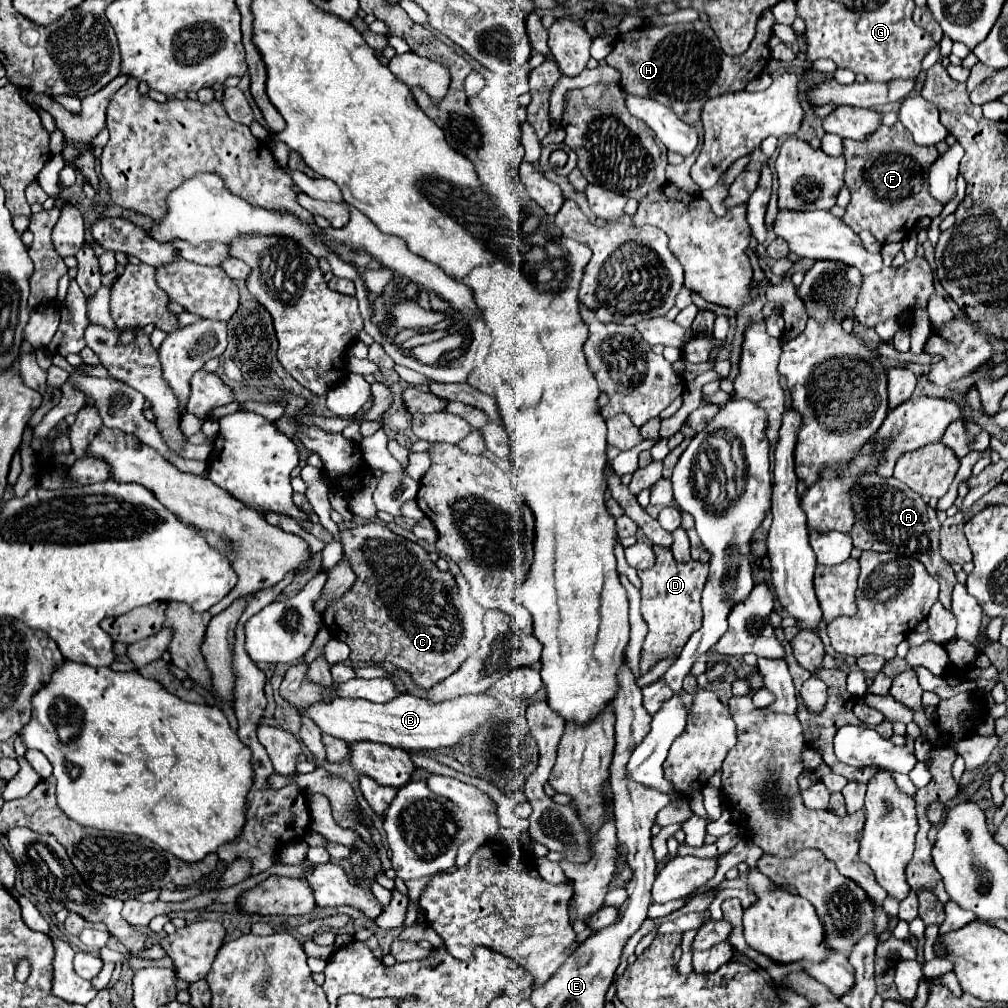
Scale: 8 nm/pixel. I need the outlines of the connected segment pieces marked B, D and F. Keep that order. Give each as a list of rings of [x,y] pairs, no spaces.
[[[397,695],[389,703],[373,703],[363,699],[333,699],[331,703],[313,703],[301,713],[311,715],[311,719],[321,727],[323,733],[333,735],[343,741],[375,741],[387,743],[397,749],[441,749],[459,743],[465,735],[477,731],[491,715],[501,707],[501,703],[487,695],[463,695],[443,703],[429,703],[413,695]]]
[[[655,545],[655,565],[647,571],[639,571],[641,579],[641,615],[649,627],[641,649],[639,669],[641,675],[649,673],[659,661],[673,659],[681,653],[691,633],[701,625],[701,589],[707,579],[707,565],[697,561],[677,563],[669,549]]]
[[[901,123],[881,127],[867,141],[843,139],[843,155],[847,159],[845,185],[851,193],[851,201],[845,207],[843,221],[855,231],[869,231],[881,245],[891,241],[903,241],[913,231],[919,217],[937,217],[943,209],[927,193],[927,173],[937,161],[935,147],[919,147],[911,141],[911,133]]]

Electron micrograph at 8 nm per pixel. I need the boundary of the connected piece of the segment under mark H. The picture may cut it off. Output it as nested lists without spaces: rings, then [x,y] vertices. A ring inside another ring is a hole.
[[[771,11],[763,13],[763,17],[759,17],[757,33],[755,33],[755,39],[751,41],[751,47],[739,57],[725,55],[719,47],[719,39],[713,33],[713,29],[699,19],[693,23],[635,29],[631,33],[623,35],[615,43],[613,51],[607,55],[605,61],[621,73],[623,85],[629,87],[627,93],[651,97],[651,99],[663,103],[665,107],[673,109],[681,121],[689,123],[699,133],[697,151],[691,157],[687,157],[683,165],[667,167],[667,185],[673,185],[679,191],[699,193],[699,187],[689,179],[689,169],[691,169],[693,161],[699,157],[699,149],[703,143],[701,109],[709,97],[717,97],[717,95],[723,95],[729,91],[741,91],[741,89],[745,89],[745,85],[751,79],[755,79],[763,73],[767,61],[771,61],[769,41],[775,35],[773,33],[775,23],[777,21]]]

